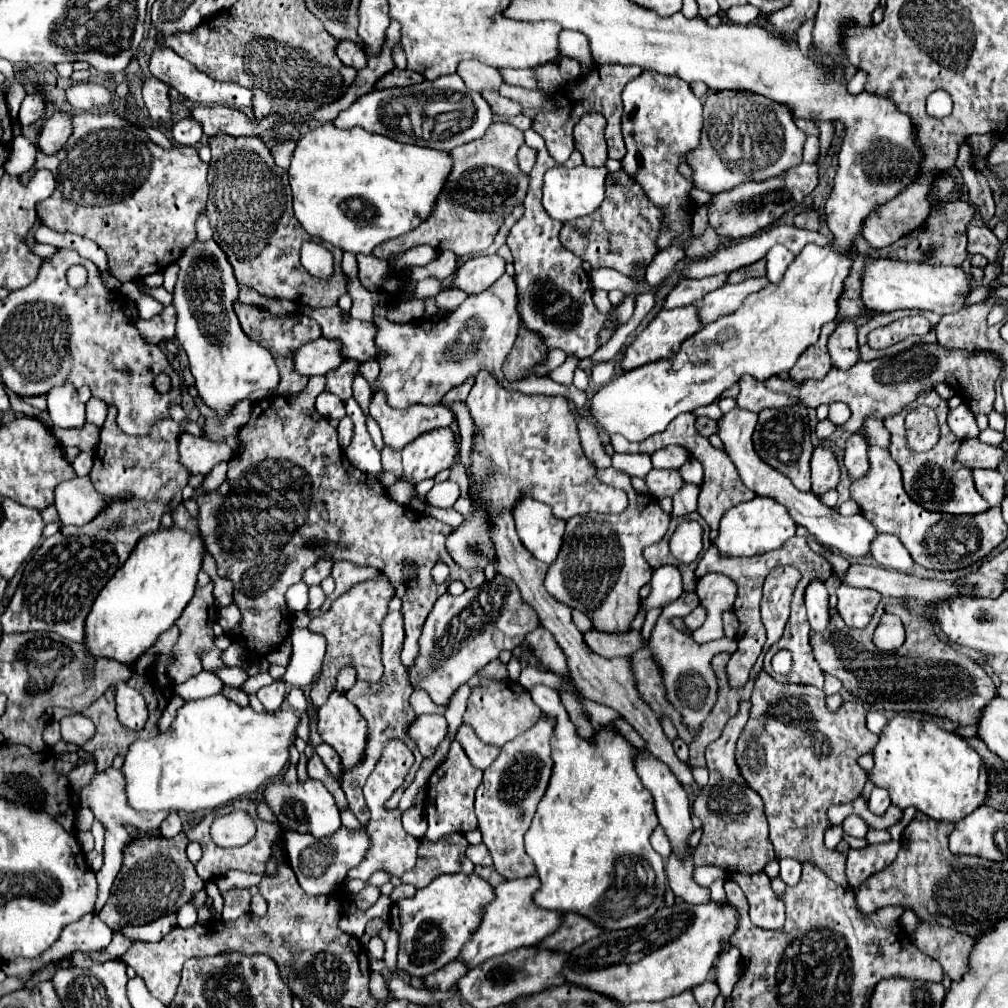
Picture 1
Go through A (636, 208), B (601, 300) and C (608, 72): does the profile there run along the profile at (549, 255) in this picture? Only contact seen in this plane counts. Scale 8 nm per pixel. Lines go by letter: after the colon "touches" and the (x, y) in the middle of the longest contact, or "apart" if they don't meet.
A: touches (566, 247)
B: touches (595, 305)
C: touches (545, 144)

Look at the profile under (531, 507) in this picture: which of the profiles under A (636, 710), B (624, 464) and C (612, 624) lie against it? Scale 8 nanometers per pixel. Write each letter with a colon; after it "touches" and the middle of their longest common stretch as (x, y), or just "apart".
A: touches (524, 545)
B: apart
C: touches (561, 545)

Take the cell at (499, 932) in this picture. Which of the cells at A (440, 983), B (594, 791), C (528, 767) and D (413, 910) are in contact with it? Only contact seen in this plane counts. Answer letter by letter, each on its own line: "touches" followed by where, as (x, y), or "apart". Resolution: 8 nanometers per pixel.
A: touches (463, 962)
B: touches (536, 903)
C: touches (519, 878)
D: touches (479, 923)

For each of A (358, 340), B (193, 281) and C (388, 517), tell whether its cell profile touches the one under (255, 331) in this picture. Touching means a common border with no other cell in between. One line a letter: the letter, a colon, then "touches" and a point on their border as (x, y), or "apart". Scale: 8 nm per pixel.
A: touches (317, 324)
B: touches (244, 331)
C: touches (295, 393)

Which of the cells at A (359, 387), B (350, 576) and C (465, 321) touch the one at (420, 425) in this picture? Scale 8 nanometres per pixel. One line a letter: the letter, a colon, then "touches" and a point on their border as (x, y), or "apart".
A: touches (369, 403)
B: apart
C: touches (404, 408)

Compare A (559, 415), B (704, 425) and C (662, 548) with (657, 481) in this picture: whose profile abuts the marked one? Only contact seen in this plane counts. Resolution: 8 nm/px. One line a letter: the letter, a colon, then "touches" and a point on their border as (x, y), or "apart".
A: apart
B: apart
C: apart

